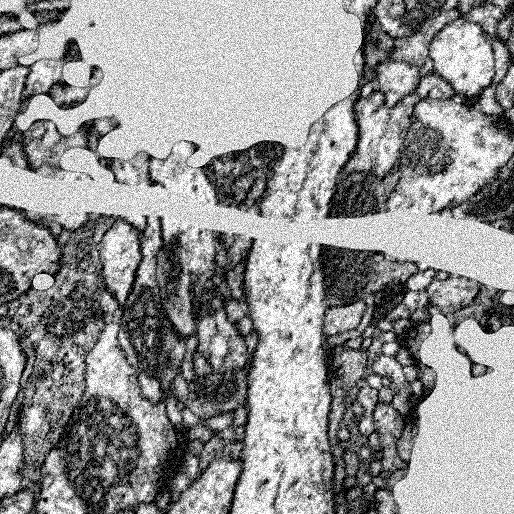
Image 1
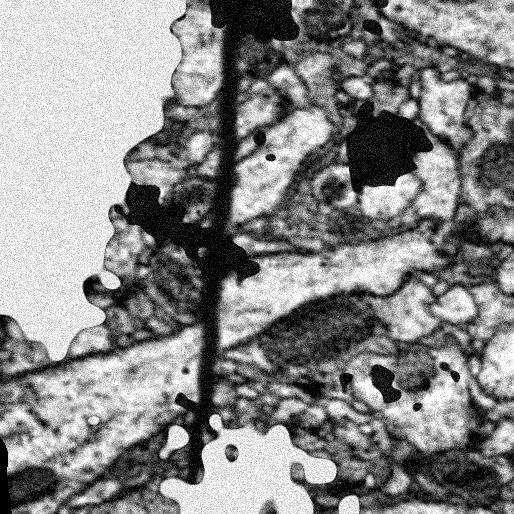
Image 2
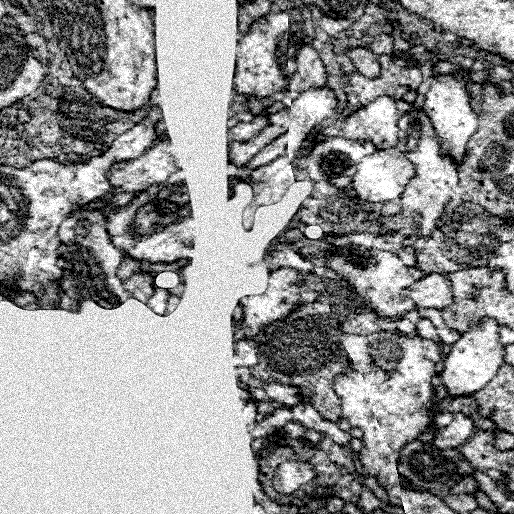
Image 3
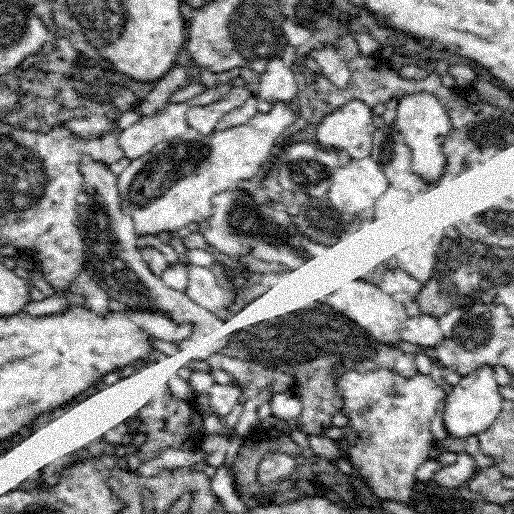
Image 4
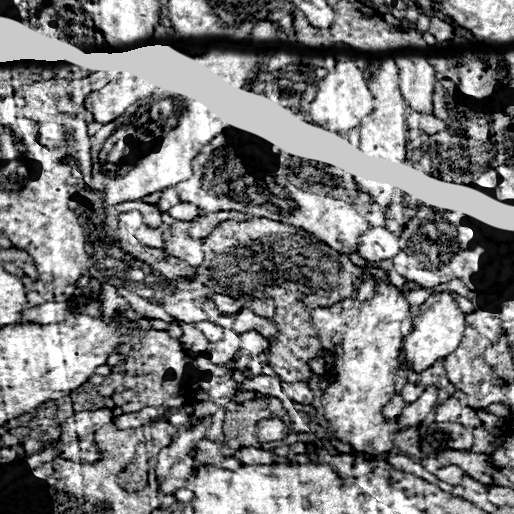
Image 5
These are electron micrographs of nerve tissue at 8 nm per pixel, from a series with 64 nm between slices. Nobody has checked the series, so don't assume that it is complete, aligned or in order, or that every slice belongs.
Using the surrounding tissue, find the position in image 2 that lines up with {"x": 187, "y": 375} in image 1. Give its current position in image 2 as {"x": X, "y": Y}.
{"x": 180, "y": 258}

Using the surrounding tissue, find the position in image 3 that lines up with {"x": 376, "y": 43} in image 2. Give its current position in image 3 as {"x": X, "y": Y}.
{"x": 391, "y": 24}

